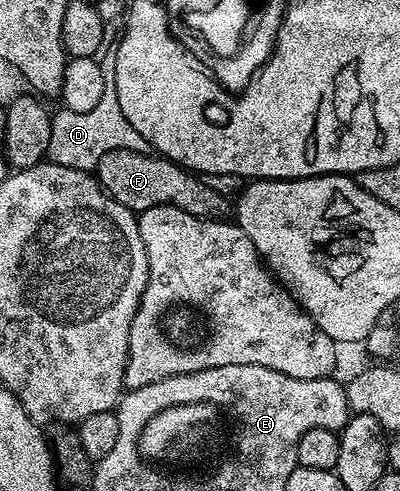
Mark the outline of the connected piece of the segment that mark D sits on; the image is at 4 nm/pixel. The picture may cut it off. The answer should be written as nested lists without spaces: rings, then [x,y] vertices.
[[[106,32],[103,36],[102,47],[96,55],[101,72],[104,74],[104,94],[98,101],[96,108],[88,112],[76,112],[67,108],[60,109],[59,114],[51,117],[52,140],[48,140],[48,152],[46,158],[51,162],[60,164],[64,168],[76,168],[87,172],[97,171],[100,160],[108,156],[113,150],[131,150],[141,154],[151,153],[148,140],[128,124],[128,116],[120,108],[120,100],[116,92],[116,60],[118,59],[117,33]]]

